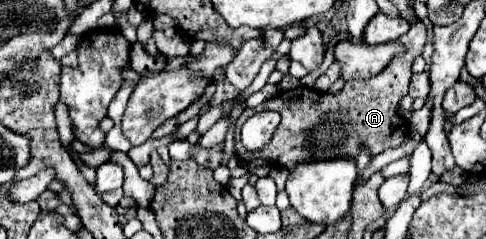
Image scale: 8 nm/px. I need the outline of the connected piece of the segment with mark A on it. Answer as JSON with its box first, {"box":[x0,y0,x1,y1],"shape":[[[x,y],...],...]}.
{"box":[234,20,426,170],"shape":[[[420,20],[410,22],[410,30],[400,38],[406,46],[406,54],[402,58],[392,60],[378,76],[368,80],[350,80],[344,88],[336,94],[332,92],[318,92],[310,88],[294,88],[280,92],[250,112],[262,110],[276,110],[282,114],[282,122],[276,128],[276,134],[268,146],[258,152],[248,152],[240,142],[240,124],[244,118],[236,122],[234,140],[236,152],[242,160],[262,158],[274,166],[282,166],[286,170],[294,170],[294,166],[302,162],[316,162],[316,160],[336,160],[336,158],[350,158],[356,160],[358,152],[368,150],[372,156],[406,144],[408,140],[408,122],[398,116],[396,106],[400,98],[408,92],[408,84],[412,78],[410,66],[418,54],[422,54],[426,44],[426,26]]]}

